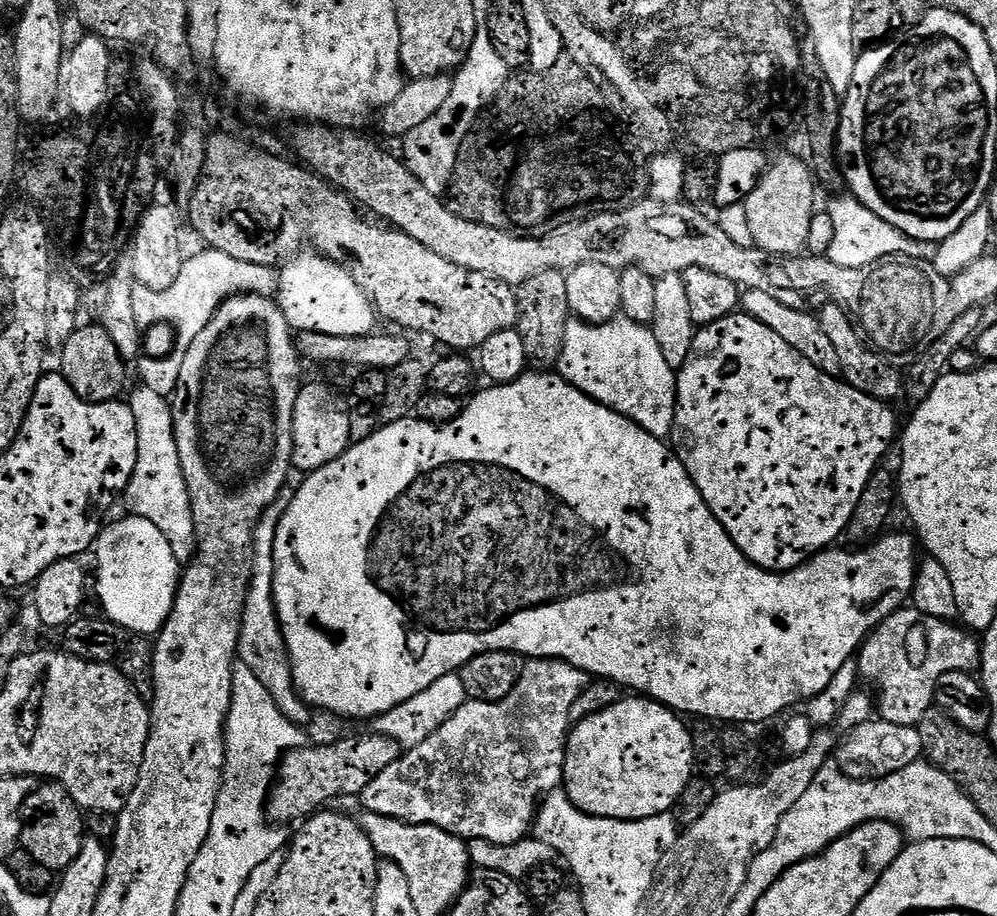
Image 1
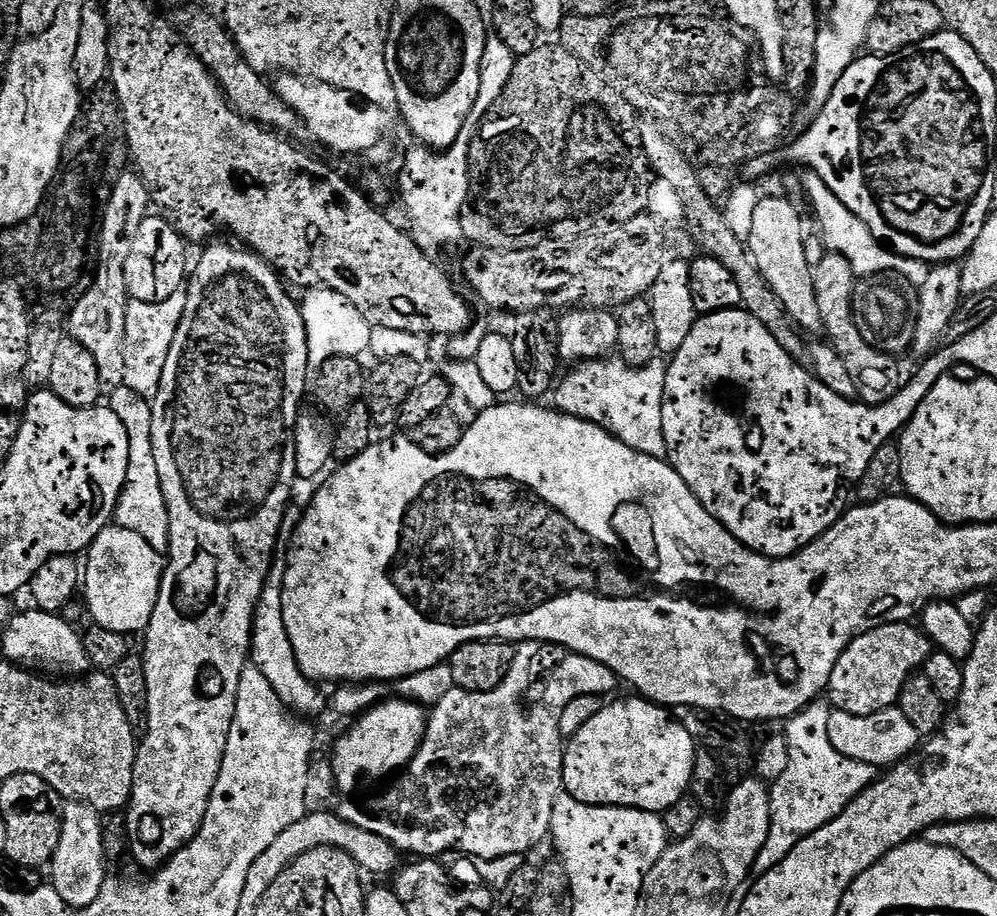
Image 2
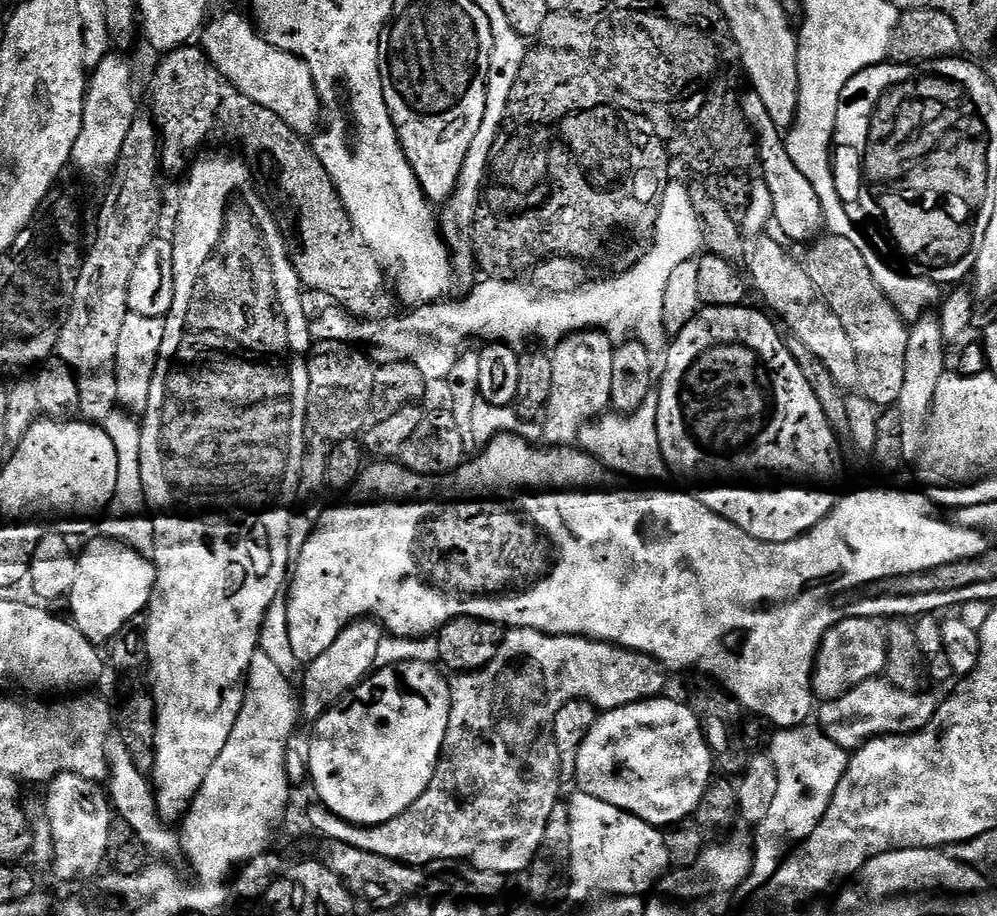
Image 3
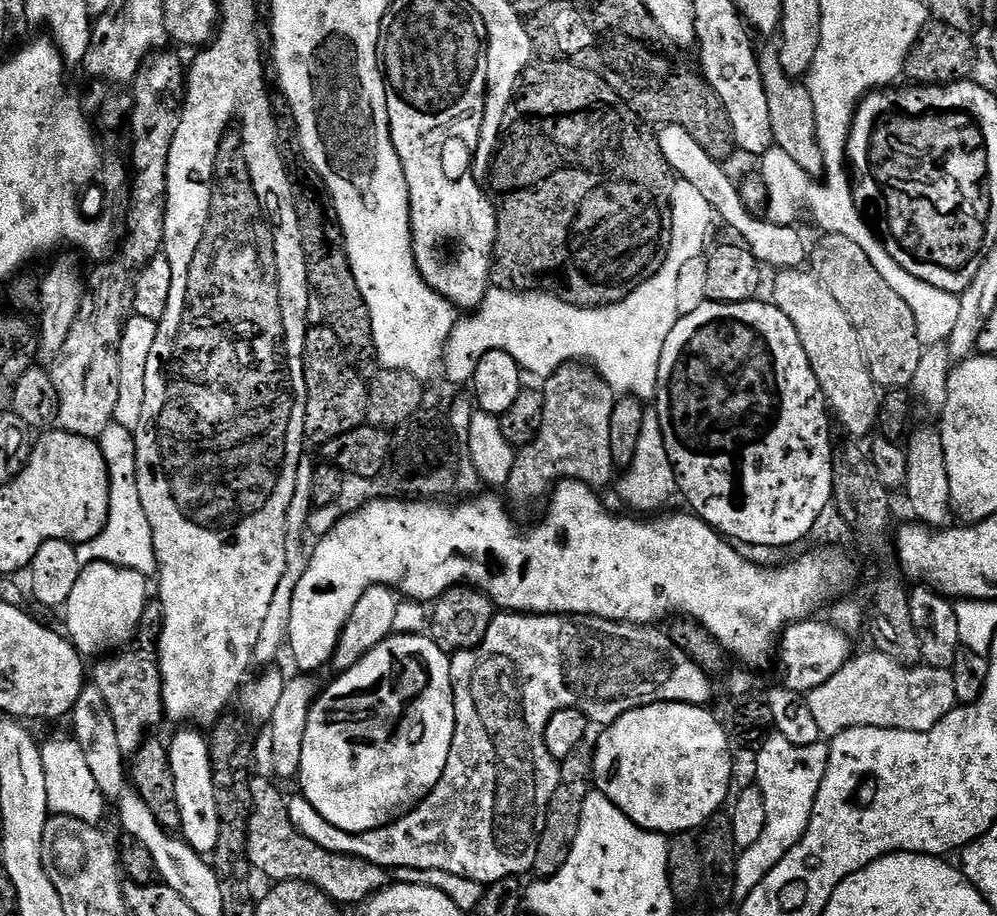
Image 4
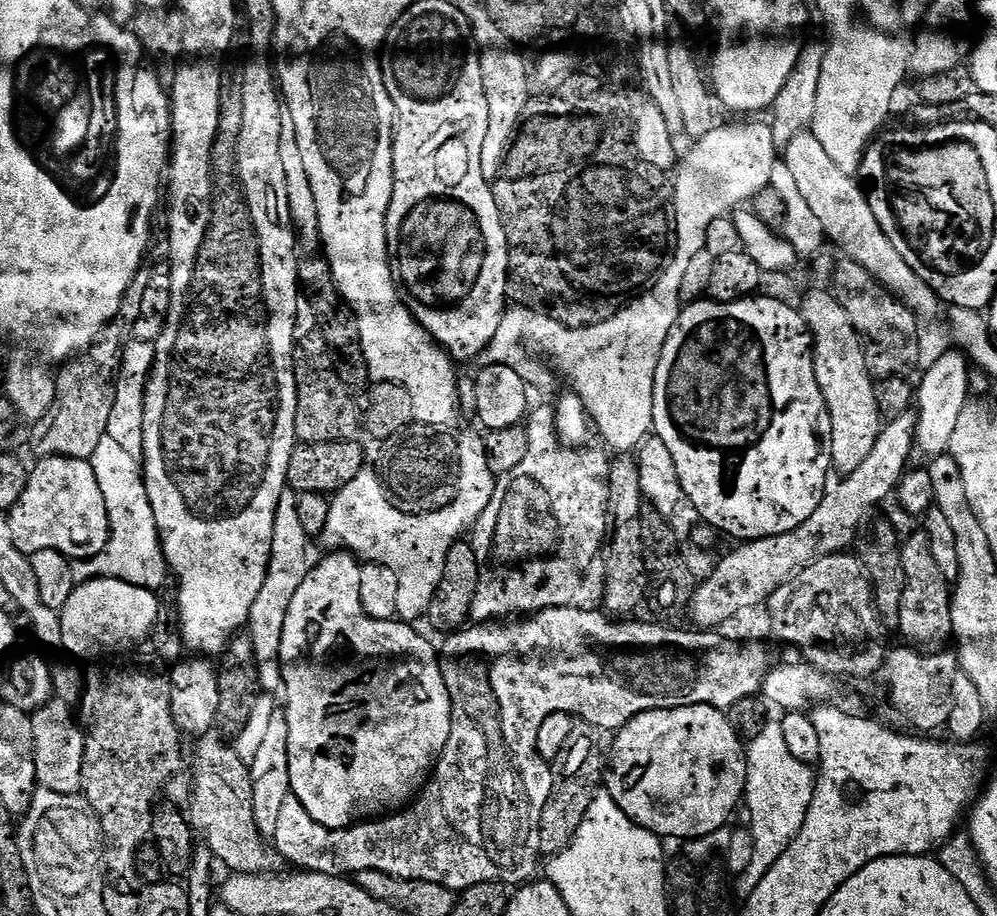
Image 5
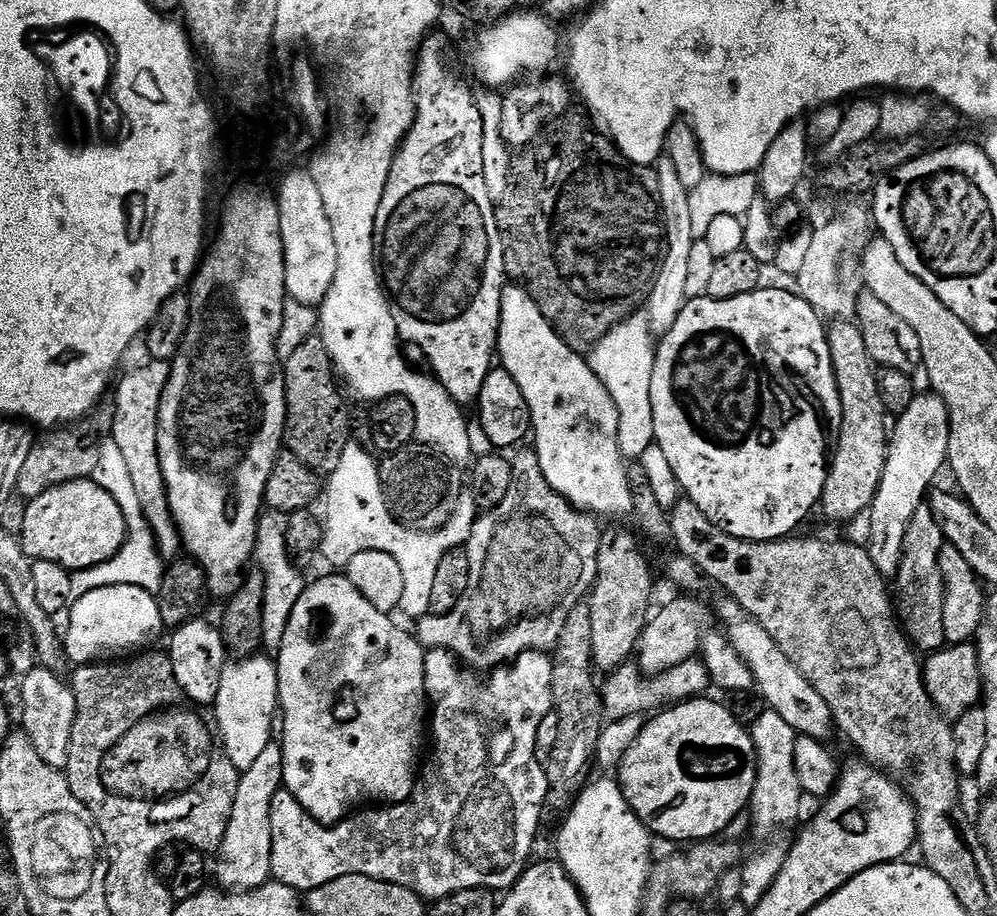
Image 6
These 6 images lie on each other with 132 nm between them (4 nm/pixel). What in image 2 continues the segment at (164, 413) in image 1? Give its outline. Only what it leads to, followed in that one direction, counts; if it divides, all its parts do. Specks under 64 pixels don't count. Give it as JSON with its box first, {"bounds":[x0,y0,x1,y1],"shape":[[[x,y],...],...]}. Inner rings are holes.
{"bounds":[111,386,170,553],"shape":[[[116,386],[111,389],[112,411],[119,414],[130,438],[130,462],[126,470],[124,489],[120,491],[120,501],[116,504],[115,523],[119,527],[134,530],[142,534],[154,550],[167,553],[170,538],[170,518],[166,510],[166,502],[162,494],[162,482],[158,478],[158,470],[152,453],[152,406],[145,397],[130,388]]]}

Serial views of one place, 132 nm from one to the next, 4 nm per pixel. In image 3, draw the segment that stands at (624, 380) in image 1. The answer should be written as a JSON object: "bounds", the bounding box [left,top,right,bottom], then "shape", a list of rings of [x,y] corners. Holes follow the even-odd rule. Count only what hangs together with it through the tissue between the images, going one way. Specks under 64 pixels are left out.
{"bounds":[578,395,669,482],"shape":[[[655,395],[648,396],[638,410],[627,414],[605,414],[584,425],[580,430],[578,444],[583,451],[593,455],[605,468],[617,473],[626,472],[630,476],[641,476],[641,481],[656,482],[669,467],[662,454],[662,446],[658,442],[658,426],[656,425]]]}

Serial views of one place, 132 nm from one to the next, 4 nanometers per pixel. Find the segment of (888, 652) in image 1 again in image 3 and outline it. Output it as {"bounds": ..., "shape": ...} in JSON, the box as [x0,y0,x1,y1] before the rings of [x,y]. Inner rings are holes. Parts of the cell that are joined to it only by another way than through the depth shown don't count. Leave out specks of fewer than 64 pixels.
{"bounds":[812,620,887,701],"shape":[[[843,620],[824,636],[824,641],[820,644],[820,653],[816,656],[816,670],[812,674],[812,691],[821,701],[837,700],[859,684],[883,677],[887,667],[887,631],[874,620]]]}

